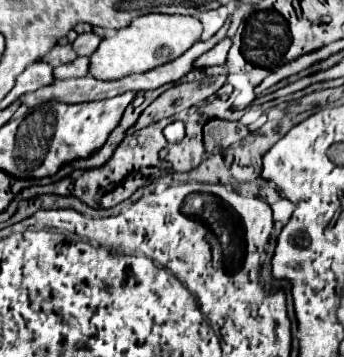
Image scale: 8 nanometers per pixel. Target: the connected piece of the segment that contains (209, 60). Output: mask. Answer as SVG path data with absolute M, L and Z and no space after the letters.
M229 37L223 39L223 41L219 41L211 51L207 51L205 55L201 55L195 61L195 67L209 67L209 65L221 65L221 63L225 63L229 47L231 47L231 39Z

